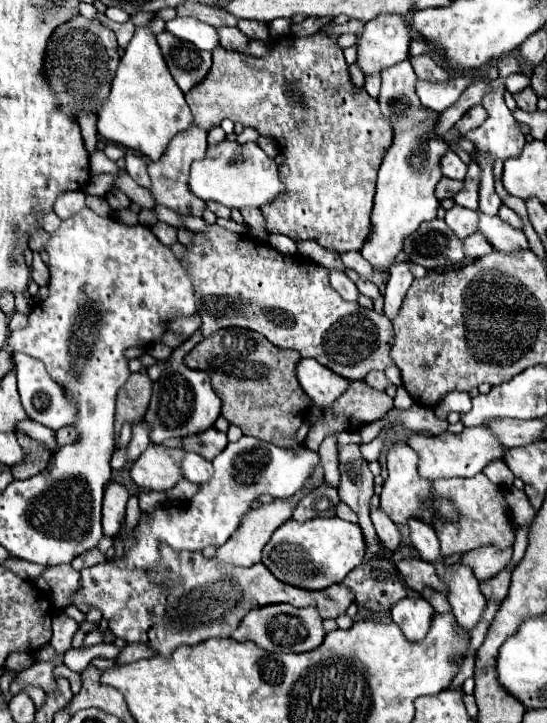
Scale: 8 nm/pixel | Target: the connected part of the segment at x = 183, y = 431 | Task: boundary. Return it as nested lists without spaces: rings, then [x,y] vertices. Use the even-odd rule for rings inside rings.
[[[196,331],[188,341],[184,341],[178,347],[174,347],[172,355],[168,359],[168,367],[164,369],[164,373],[160,375],[160,379],[154,381],[152,401],[150,401],[148,411],[146,411],[146,421],[150,425],[150,439],[154,443],[162,443],[164,439],[170,439],[170,437],[186,437],[186,435],[202,433],[202,431],[210,429],[214,425],[214,421],[218,419],[218,415],[220,415],[222,401],[214,393],[214,389],[212,389],[208,373],[206,371],[188,369],[182,363],[184,355],[200,339],[202,339],[202,335],[200,335],[200,331]]]

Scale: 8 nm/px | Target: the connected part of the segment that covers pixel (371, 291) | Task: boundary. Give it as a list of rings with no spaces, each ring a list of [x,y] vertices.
[[[358,279],[358,281],[356,281],[356,287],[358,287],[358,291],[360,291],[362,295],[366,295],[366,297],[370,297],[372,301],[380,297],[380,291],[378,291],[378,287],[376,287],[374,283],[370,283],[370,281],[366,281],[366,279]]]

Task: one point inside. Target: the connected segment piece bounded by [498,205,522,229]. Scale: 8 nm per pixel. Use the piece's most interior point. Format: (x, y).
(508, 215)

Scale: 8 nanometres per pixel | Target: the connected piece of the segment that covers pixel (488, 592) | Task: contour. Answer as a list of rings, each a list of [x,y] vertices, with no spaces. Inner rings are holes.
[[[504,569],[496,577],[492,577],[490,581],[484,581],[480,585],[480,591],[486,597],[486,601],[500,603],[508,595],[508,587],[510,587],[510,571]]]

